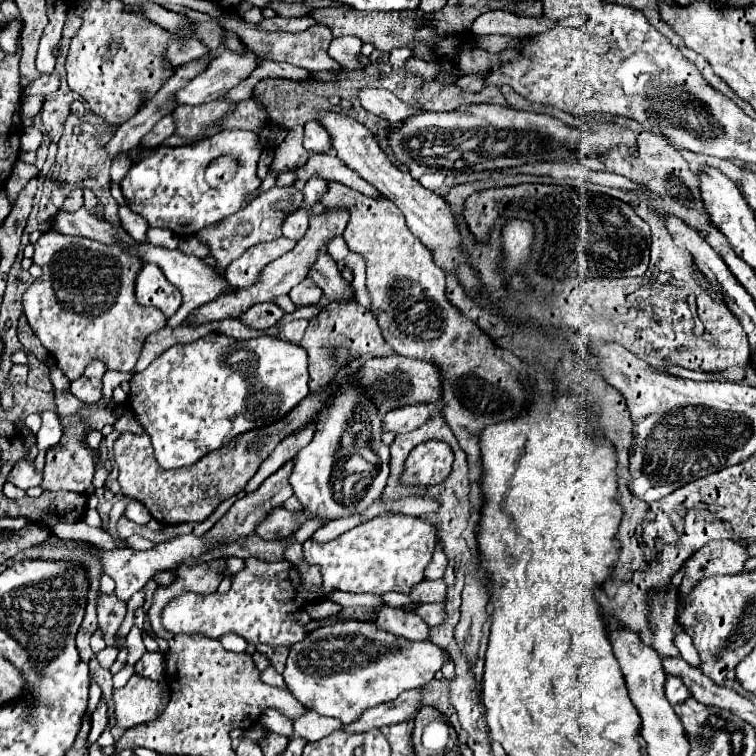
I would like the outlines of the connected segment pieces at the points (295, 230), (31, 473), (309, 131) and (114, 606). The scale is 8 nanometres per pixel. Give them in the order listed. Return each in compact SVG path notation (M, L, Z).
M303 209L291 213L283 223L283 235L293 241L299 241L307 229L309 229L309 215Z
M29 451L25 453L23 459L17 461L17 465L9 471L7 475L7 481L13 483L15 487L21 487L21 489L29 489L29 487L37 487L41 483L41 473L37 473L35 469L35 463L29 461Z
M307 123L305 125L305 139L303 139L303 147L311 153L329 153L331 145L329 145L329 133L325 133L325 129L319 123Z
M103 593L99 595L99 601L97 601L99 629L103 633L107 647L115 647L115 633L123 623L125 613L127 613L127 605L117 601L115 595L103 595Z

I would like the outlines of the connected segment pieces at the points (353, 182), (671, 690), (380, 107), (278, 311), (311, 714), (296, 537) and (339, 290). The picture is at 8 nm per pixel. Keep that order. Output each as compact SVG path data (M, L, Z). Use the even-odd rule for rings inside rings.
M311 155L309 161L305 163L305 167L297 169L297 175L299 175L301 181L307 181L309 177L313 177L313 173L321 173L321 177L325 177L329 181L349 185L351 189L355 189L355 191L359 191L363 195L381 197L381 193L373 185L369 185L353 169L345 167L345 163L339 161L339 157L335 157L335 155Z
M667 677L665 679L665 697L669 701L685 701L691 697L691 693L679 677Z
M363 89L363 91L359 91L359 97L361 97L361 103L363 103L363 109L367 109L369 113L375 113L381 119L387 119L391 125L403 123L407 117L421 113L419 107L403 103L401 99L397 99L387 89L381 89L381 91Z
M269 301L269 303L257 303L257 305L253 305L239 319L243 321L243 325L247 325L251 329L269 329L269 327L277 325L277 321L283 315L285 315L285 311L279 305L275 305L273 301Z
M307 709L305 715L301 715L299 719L293 721L293 729L297 737L303 737L305 741L317 741L323 739L325 735L329 735L331 731L339 731L343 729L343 723L339 719L333 717L323 717L319 713L315 713L313 709Z
M319 519L307 520L291 537L291 541L303 544L326 522Z
M327 251L319 253L317 263L311 267L309 277L323 289L323 295L329 301L355 301L353 287L341 277L335 261L327 255Z

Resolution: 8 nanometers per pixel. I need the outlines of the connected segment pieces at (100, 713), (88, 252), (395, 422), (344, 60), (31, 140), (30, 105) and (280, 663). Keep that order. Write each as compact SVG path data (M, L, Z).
M101 697L101 701L97 703L97 709L91 715L91 731L87 737L87 745L93 745L105 729L107 729L107 703Z
M47 231L35 243L33 263L37 263L43 273L39 279L35 279L29 291L25 291L23 311L31 329L35 331L43 347L51 353L57 367L69 377L69 381L81 377L91 361L103 361L107 369L131 371L139 359L145 339L167 323L167 317L159 309L143 307L135 301L133 285L141 269L141 261L121 251L119 247L101 245L85 237L67 237L57 231Z
M443 401L437 403L417 403L417 405L405 405L401 409L393 409L383 419L383 431L393 433L409 433L423 425L433 413L441 413Z
M339 37L331 41L329 57L341 63L341 67L347 71L359 71L361 69L361 63L359 63L361 47L363 47L363 41L359 37Z
M29 127L23 131L23 137L21 137L21 149L23 151L37 151L37 147L41 145L41 131L37 127Z
M33 95L33 97L25 97L23 99L23 107L21 107L21 117L27 119L27 117L35 117L39 113L43 105L43 95Z
M257 645L257 651L263 653L263 655L271 661L271 665L275 667L277 673L283 673L289 647L267 647L267 645Z

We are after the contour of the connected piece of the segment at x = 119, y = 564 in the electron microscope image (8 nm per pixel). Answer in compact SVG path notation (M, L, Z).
M181 535L181 537L173 537L169 539L167 543L163 545L157 545L149 551L135 551L135 549L115 549L115 551L99 551L99 559L103 563L103 571L115 581L117 589L115 589L115 595L127 603L129 597L137 591L143 589L143 585L159 571L167 571L167 569L175 569L177 565L181 565L181 561L185 559L197 559L201 557L203 553L215 549L215 547L221 547L223 543L215 543L215 545L209 545L205 541L201 541L201 537L195 537L195 535Z

